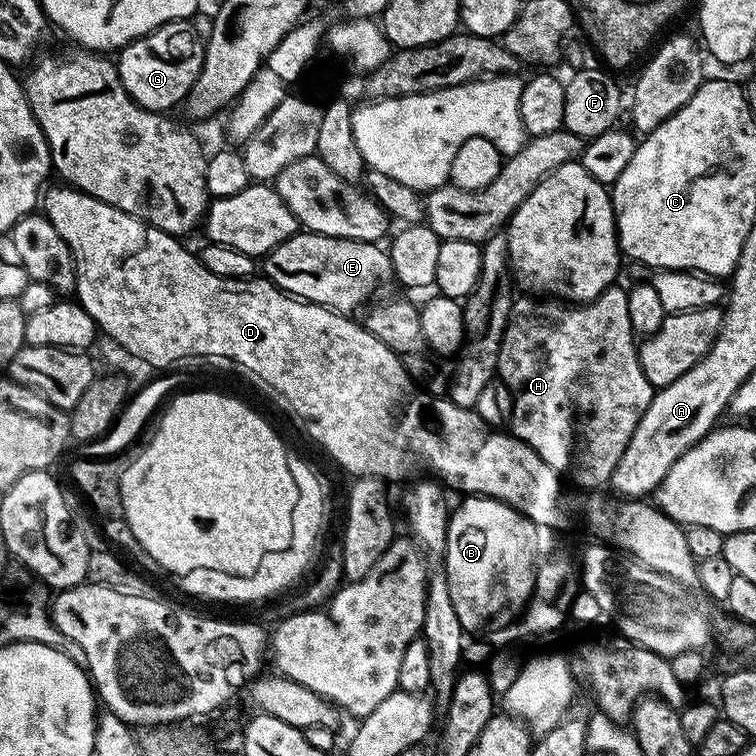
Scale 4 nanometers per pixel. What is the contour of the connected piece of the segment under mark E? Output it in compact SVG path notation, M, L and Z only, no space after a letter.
M298 230L263 257L262 272L280 291L297 300L320 304L341 314L356 314L352 312L358 311L360 307L363 309L377 295L376 287L383 280L393 279L388 253L380 247L379 243Z

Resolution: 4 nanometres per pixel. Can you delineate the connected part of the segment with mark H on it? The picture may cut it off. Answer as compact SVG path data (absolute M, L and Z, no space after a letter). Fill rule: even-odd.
M613 286L606 289L601 296L589 300L586 304L574 304L571 302L561 302L555 298L537 298L532 294L520 294L513 299L512 313L508 319L508 325L504 331L504 337L500 343L500 352L496 356L494 365L495 371L500 371L499 383L512 391L512 428L511 435L522 441L546 466L550 466L553 471L561 477L573 480L576 484L581 484L588 490L596 490L599 484L607 485L612 479L614 466L618 466L618 458L626 450L642 414L646 414L646 406L650 406L654 395L652 383L646 378L646 374L640 365L640 356L638 353L638 344L634 339L634 333L630 326L630 310L626 306L627 291L620 286Z

